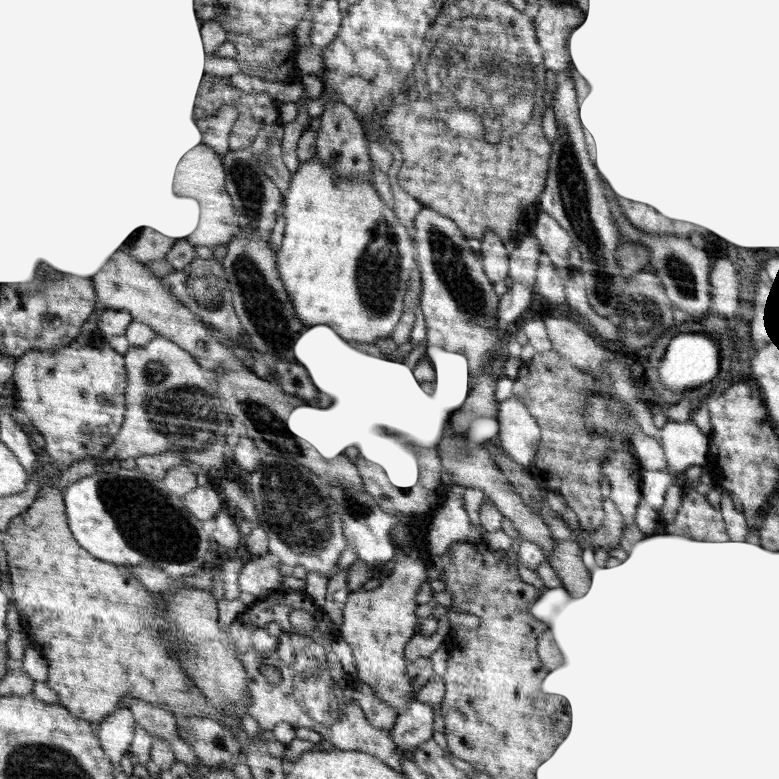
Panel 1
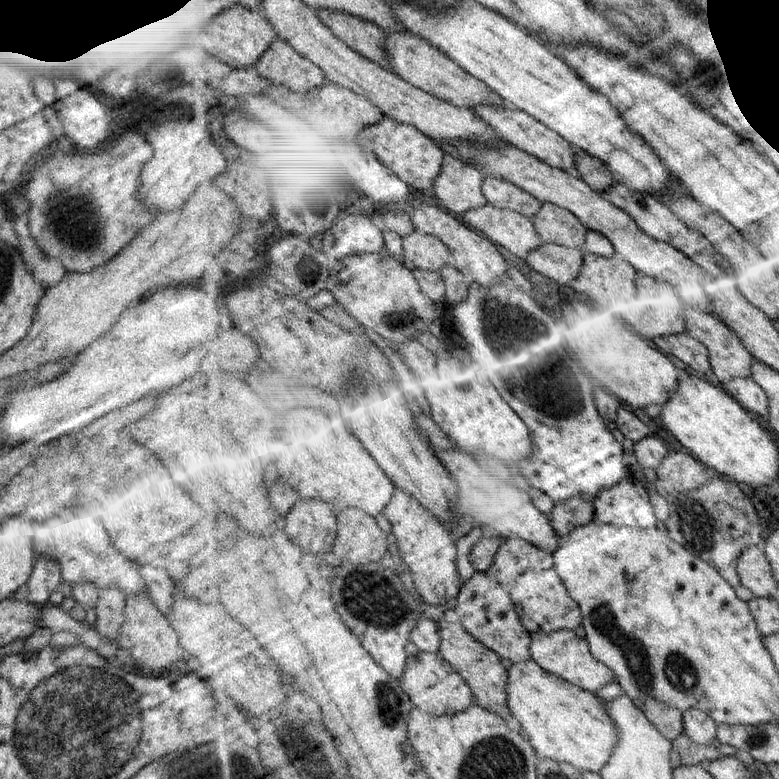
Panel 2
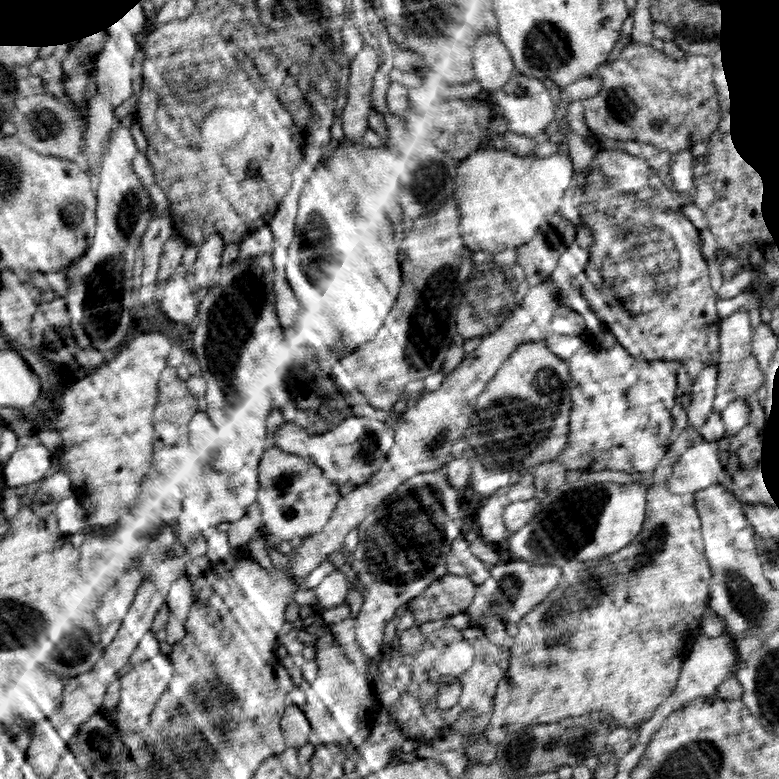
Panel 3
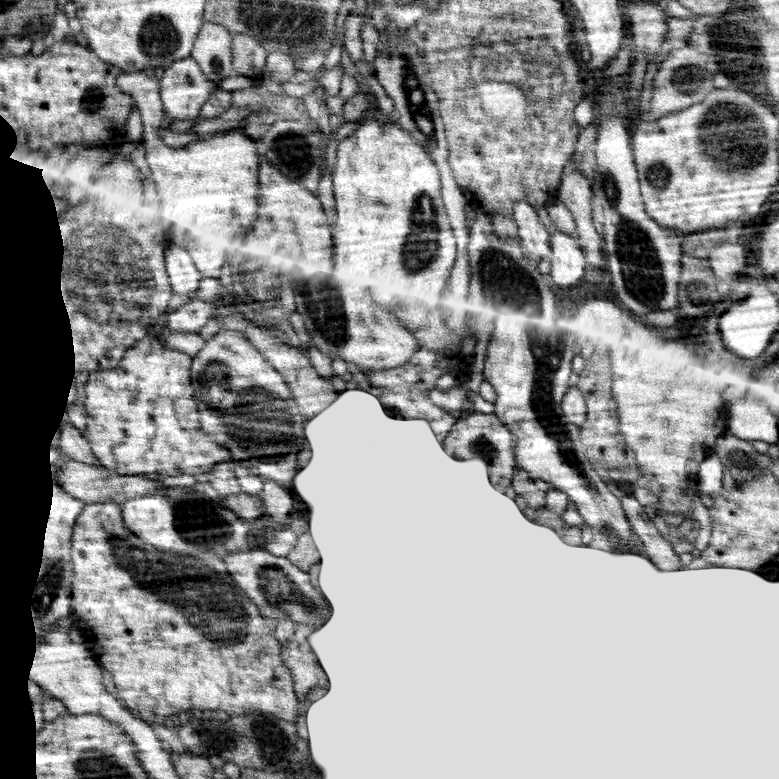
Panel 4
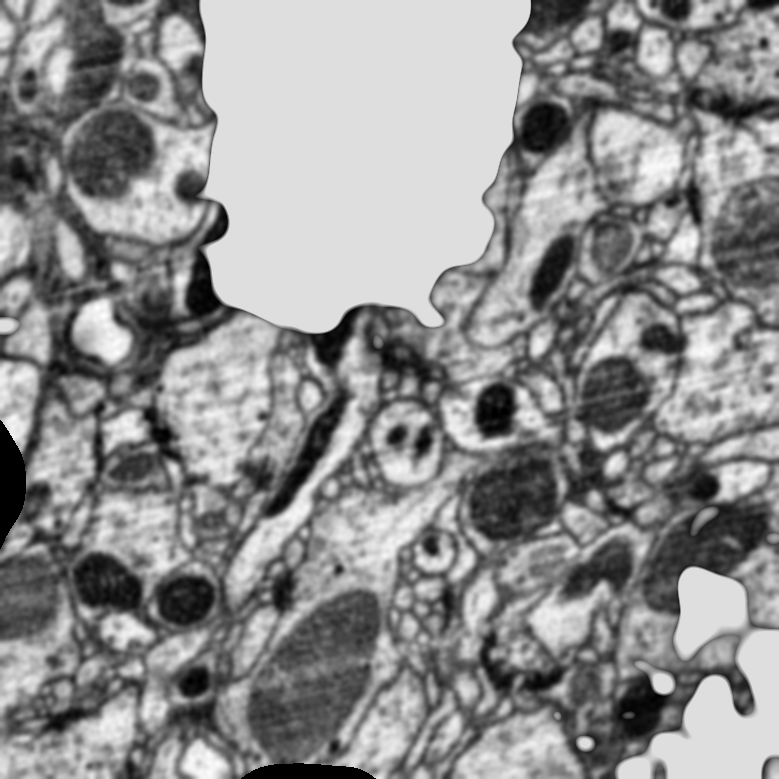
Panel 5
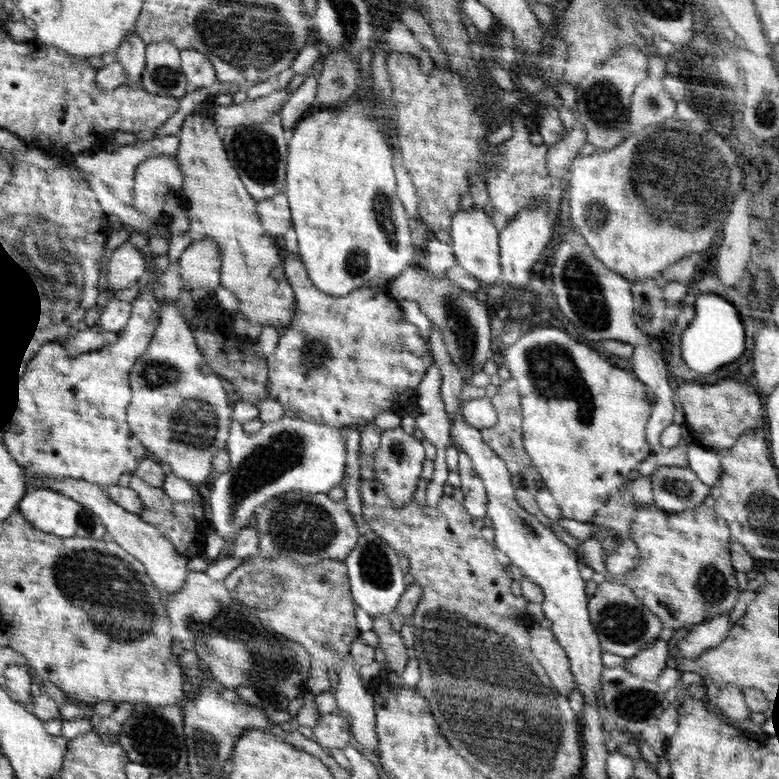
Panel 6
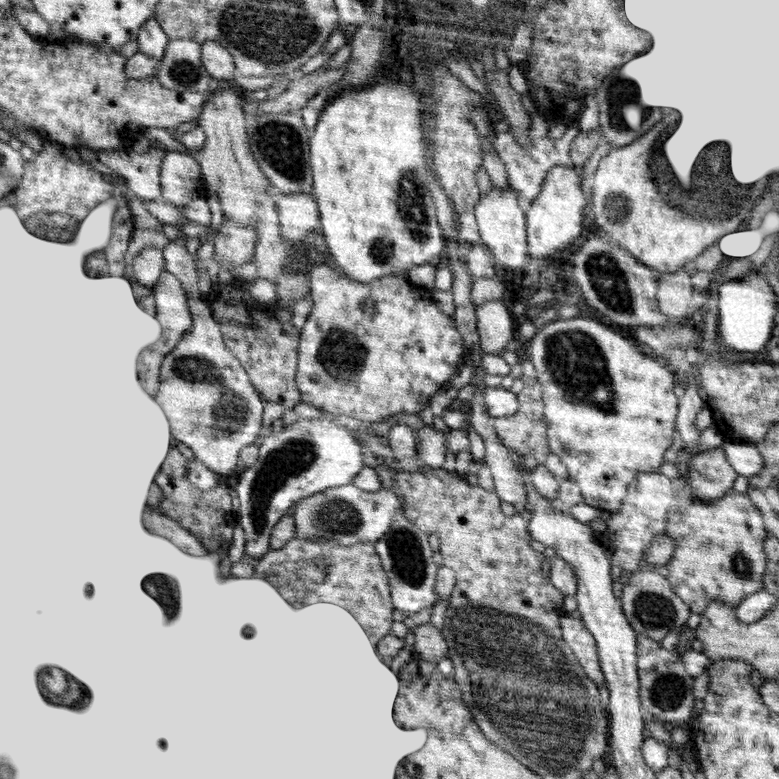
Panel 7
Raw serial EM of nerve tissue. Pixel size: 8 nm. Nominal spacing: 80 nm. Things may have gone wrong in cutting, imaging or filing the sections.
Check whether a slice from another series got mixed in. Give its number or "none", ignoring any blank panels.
2

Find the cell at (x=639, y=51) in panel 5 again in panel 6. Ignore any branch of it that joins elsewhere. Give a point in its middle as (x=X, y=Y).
(x=131, y=52)

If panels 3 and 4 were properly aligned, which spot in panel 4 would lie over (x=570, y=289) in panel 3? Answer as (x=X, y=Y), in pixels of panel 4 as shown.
(x=178, y=287)

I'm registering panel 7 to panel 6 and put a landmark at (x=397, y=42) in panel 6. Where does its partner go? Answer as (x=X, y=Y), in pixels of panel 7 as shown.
(x=419, y=33)

